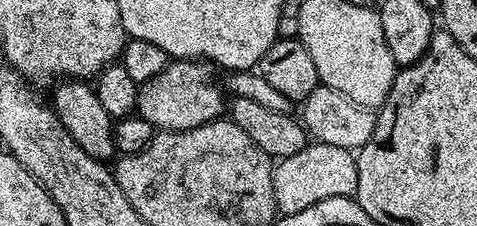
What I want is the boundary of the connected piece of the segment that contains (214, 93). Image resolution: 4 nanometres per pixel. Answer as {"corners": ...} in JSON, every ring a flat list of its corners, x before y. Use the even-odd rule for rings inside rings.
{"corners":[[204,60,170,61,159,76,151,76,151,80,140,83,136,113,158,131,190,130,213,122,227,110,227,94,216,73,218,71]]}

